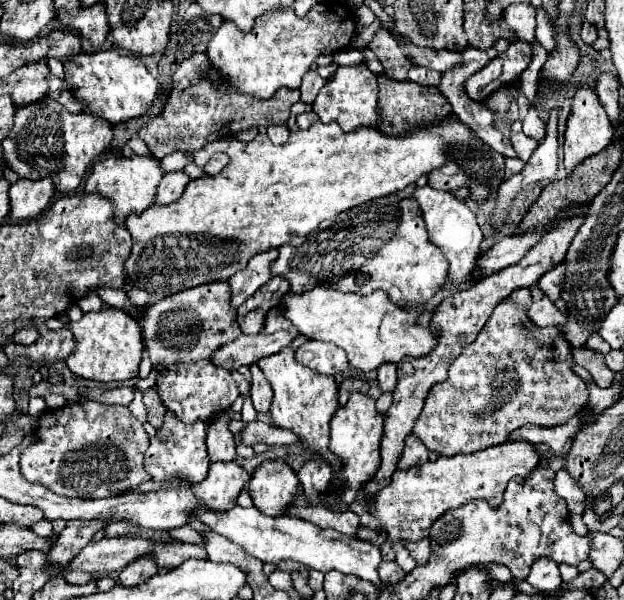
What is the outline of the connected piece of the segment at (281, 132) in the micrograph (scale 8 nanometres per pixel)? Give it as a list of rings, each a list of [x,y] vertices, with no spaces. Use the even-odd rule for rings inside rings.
[[[271,125],[267,129],[267,135],[273,143],[285,143],[287,137],[289,137],[289,129],[287,127],[281,127],[281,125]]]

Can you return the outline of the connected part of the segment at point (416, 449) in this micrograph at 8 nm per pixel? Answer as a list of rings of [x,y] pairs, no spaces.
[[[409,435],[409,439],[405,441],[405,451],[403,451],[403,455],[401,455],[399,463],[397,463],[397,469],[407,471],[407,469],[419,465],[421,459],[427,461],[427,453],[429,451],[425,451],[425,447],[421,447],[421,443],[417,443],[417,437]]]

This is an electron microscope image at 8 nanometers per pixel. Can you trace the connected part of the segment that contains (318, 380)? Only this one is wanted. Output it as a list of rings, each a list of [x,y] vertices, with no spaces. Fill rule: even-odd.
[[[281,349],[279,353],[261,359],[261,363],[257,363],[257,365],[265,373],[265,377],[271,383],[271,389],[275,393],[271,411],[269,411],[275,425],[291,429],[293,433],[301,435],[301,443],[307,445],[315,455],[325,457],[331,463],[333,471],[341,475],[341,465],[335,459],[335,455],[329,451],[329,421],[331,421],[333,413],[339,409],[335,379],[309,371],[309,367],[303,367],[295,359],[293,349]]]

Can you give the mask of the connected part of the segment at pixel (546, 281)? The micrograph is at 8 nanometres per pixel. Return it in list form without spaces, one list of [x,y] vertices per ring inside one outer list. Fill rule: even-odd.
[[[561,263],[559,267],[553,267],[553,271],[545,273],[545,275],[539,279],[539,287],[545,291],[545,295],[547,295],[551,301],[557,301],[557,299],[559,299],[563,273],[565,273],[565,263]]]

